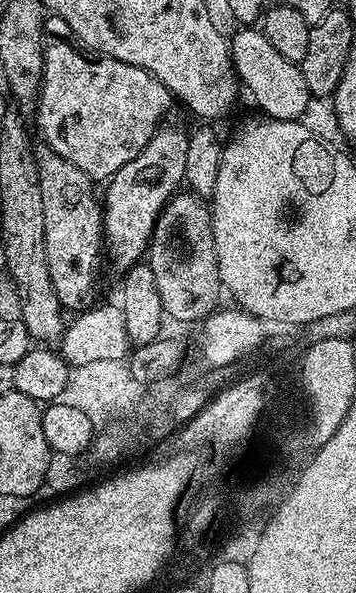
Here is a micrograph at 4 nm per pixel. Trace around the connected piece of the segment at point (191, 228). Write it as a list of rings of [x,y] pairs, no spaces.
[[[175,193],[160,213],[148,248],[148,262],[152,273],[156,273],[163,312],[178,323],[198,325],[206,316],[214,314],[224,288],[214,248],[211,208],[193,193],[182,194]]]

